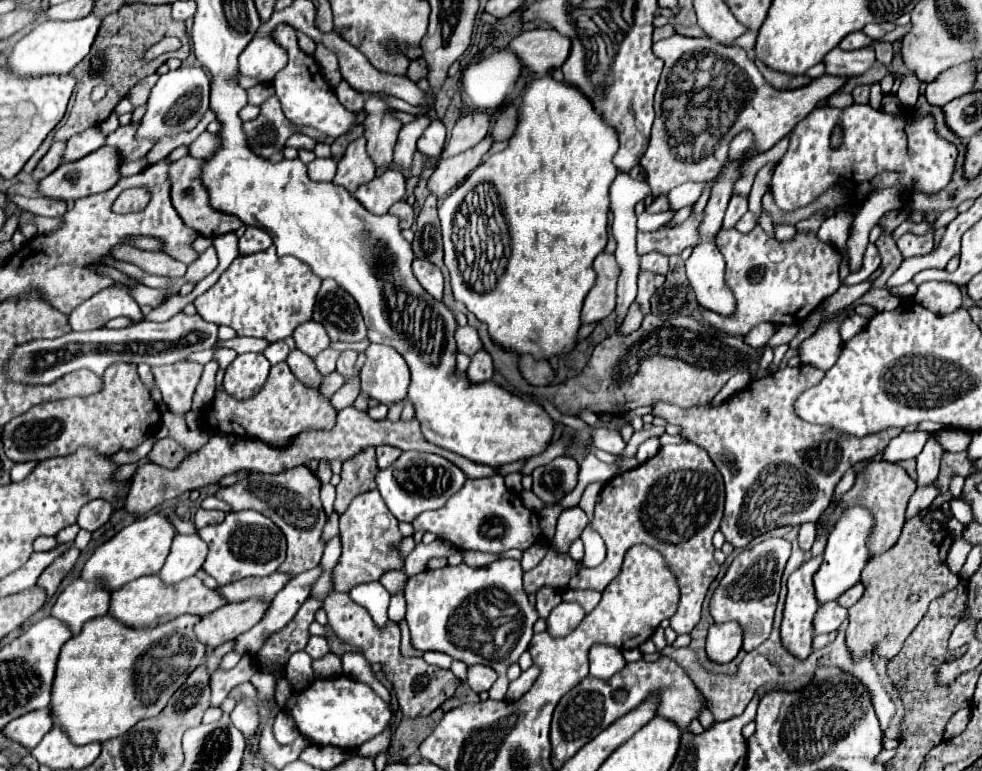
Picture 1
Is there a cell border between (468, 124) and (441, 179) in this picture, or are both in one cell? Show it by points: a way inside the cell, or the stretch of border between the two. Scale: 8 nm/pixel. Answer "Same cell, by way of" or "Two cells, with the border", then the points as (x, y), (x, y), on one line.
Two cells, with the border (435, 163), (459, 155), (459, 153), (463, 153), (463, 151), (467, 151), (467, 149), (471, 149), (471, 147), (479, 143)

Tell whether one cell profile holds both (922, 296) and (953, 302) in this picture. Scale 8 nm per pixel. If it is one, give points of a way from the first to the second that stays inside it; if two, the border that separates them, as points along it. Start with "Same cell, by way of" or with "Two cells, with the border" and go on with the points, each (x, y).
Same cell, by way of (935, 287)

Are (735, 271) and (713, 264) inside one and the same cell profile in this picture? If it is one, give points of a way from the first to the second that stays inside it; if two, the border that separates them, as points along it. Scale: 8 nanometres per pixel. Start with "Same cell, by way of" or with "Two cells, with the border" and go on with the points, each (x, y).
Two cells, with the border (734, 311), (735, 298), (732, 291), (726, 286), (724, 278), (726, 263), (723, 254), (719, 251), (716, 244), (716, 234), (719, 234), (722, 228)

